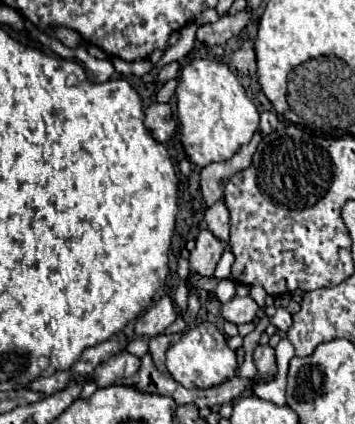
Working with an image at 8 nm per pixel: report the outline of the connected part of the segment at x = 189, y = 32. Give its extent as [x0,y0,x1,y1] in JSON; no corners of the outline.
[151,23,197,74]

